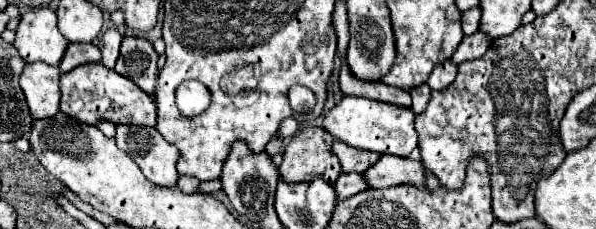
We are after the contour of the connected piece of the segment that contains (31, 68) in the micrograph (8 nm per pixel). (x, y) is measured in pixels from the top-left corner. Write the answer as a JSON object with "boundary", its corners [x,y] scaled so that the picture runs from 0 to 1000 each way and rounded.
{"boundary":[[[59,266],[45,275],[32,336],[32,371],[42,406],[55,520],[79,520],[99,485],[99,336],[89,328],[102,336],[99,293]]]}

